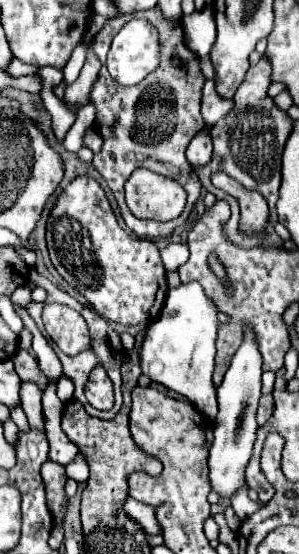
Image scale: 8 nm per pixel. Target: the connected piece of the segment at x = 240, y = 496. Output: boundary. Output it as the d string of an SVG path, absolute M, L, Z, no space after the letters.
M246 487L244 489L240 489L232 499L230 499L230 505L232 505L232 509L234 509L234 513L240 517L240 519L246 519L246 517L250 517L256 509L260 509L262 507L262 503L258 501L250 501L248 499L248 495L246 495Z

